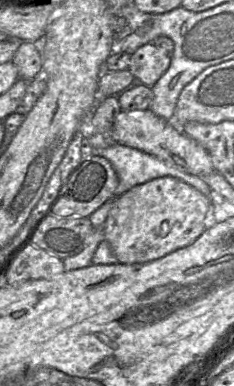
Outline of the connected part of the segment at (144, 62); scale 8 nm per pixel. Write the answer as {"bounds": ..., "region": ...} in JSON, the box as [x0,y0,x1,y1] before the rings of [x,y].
{"bounds":[128,43,171,87],"region":[[[152,43],[140,46],[133,54],[128,70],[135,81],[152,87],[169,68],[171,55],[168,55]]]}

